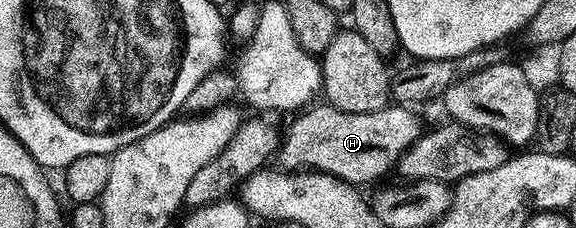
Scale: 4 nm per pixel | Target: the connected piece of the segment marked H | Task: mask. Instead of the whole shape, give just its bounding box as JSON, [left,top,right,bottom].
[278,105,422,185]

